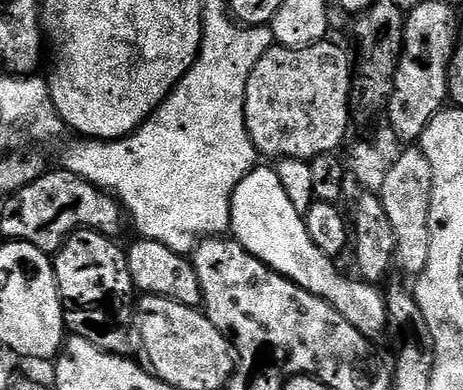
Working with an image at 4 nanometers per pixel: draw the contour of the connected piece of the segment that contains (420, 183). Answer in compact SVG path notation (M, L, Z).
M408 145L403 148L401 156L386 173L380 191L378 192L382 205L394 228L394 241L396 242L396 263L411 277L420 276L426 269L426 261L430 258L430 197L434 189L434 169L430 169L430 161L426 161L426 153L422 153L419 146Z

